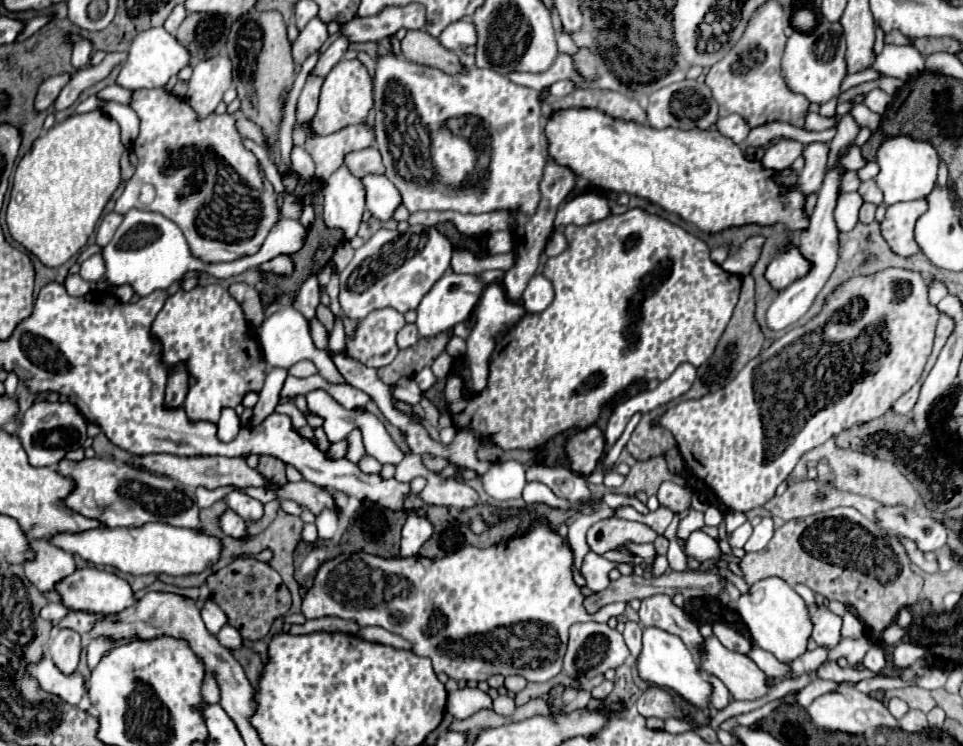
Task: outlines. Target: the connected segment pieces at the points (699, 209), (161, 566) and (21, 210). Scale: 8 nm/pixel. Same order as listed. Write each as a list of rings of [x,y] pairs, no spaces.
[[[569,108],[555,110],[545,120],[547,152],[549,158],[561,166],[571,168],[577,176],[583,176],[593,186],[627,192],[647,198],[653,204],[659,204],[667,212],[679,214],[683,220],[695,224],[703,232],[719,232],[733,224],[785,224],[787,230],[807,228],[807,216],[803,214],[805,196],[797,188],[781,188],[773,182],[773,170],[763,168],[759,162],[745,160],[743,150],[727,136],[719,134],[713,126],[711,130],[677,130],[677,128],[651,128],[637,122],[617,120],[601,110],[593,108]]]
[[[147,522],[145,526],[131,526],[131,528],[109,528],[97,526],[93,530],[81,530],[77,534],[61,532],[47,538],[53,546],[79,554],[83,560],[101,564],[101,566],[115,566],[121,572],[129,574],[171,574],[183,576],[201,572],[209,562],[219,558],[221,544],[213,536],[199,534],[187,528],[175,528],[161,522]]]
[[[101,110],[75,114],[39,136],[15,170],[11,200],[7,208],[7,226],[11,238],[19,242],[27,252],[35,254],[45,266],[55,268],[65,264],[87,244],[107,200],[117,190],[121,182],[119,160],[123,150],[125,148],[119,140],[119,124]]]

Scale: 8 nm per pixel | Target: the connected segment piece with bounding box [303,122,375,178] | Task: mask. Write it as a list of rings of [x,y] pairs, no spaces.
[[[361,122],[357,126],[345,126],[345,130],[317,138],[312,136],[308,124],[303,129],[307,135],[305,150],[315,160],[315,174],[319,178],[329,178],[343,164],[345,154],[369,148],[375,142],[375,130],[367,122]]]

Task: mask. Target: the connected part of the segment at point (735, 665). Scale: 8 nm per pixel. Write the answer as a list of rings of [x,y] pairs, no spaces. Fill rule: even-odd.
[[[715,636],[705,640],[705,650],[707,652],[699,656],[701,670],[705,670],[711,676],[717,676],[729,688],[729,692],[733,694],[735,700],[757,700],[757,698],[763,698],[769,692],[771,686],[769,686],[767,674],[749,656],[727,650]]]

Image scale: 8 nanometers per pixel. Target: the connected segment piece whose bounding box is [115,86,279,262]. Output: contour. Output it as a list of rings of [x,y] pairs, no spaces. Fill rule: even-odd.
[[[165,86],[151,88],[151,90],[135,90],[129,106],[137,112],[141,120],[139,136],[133,142],[137,168],[135,168],[135,174],[125,184],[123,194],[117,198],[115,212],[125,214],[131,208],[143,208],[143,210],[163,214],[165,218],[173,220],[181,228],[191,252],[203,262],[231,262],[241,256],[255,254],[261,248],[263,240],[267,238],[271,226],[277,222],[279,210],[277,210],[273,186],[267,180],[263,182],[263,170],[255,154],[249,152],[241,142],[241,136],[235,128],[235,116],[209,114],[205,120],[197,120],[193,116],[191,106],[183,98],[177,98],[175,94],[167,92]],[[197,166],[201,166],[205,174],[199,188],[197,188],[197,182],[193,180],[195,176],[193,170],[197,170]],[[143,184],[153,184],[157,190],[157,196],[151,204],[141,206],[139,192]]]

